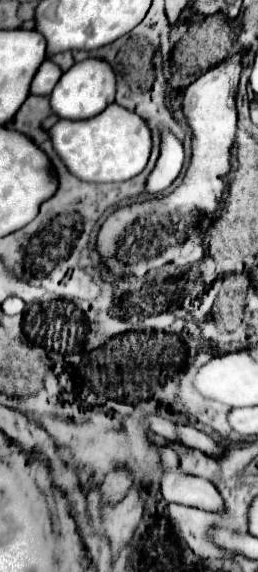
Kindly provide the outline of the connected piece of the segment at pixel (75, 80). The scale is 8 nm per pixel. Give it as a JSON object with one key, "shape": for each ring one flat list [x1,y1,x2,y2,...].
{"shape":[[85,59,75,63,51,93,51,107,61,119,89,119,99,115,107,105,115,101,115,75,103,59]]}

